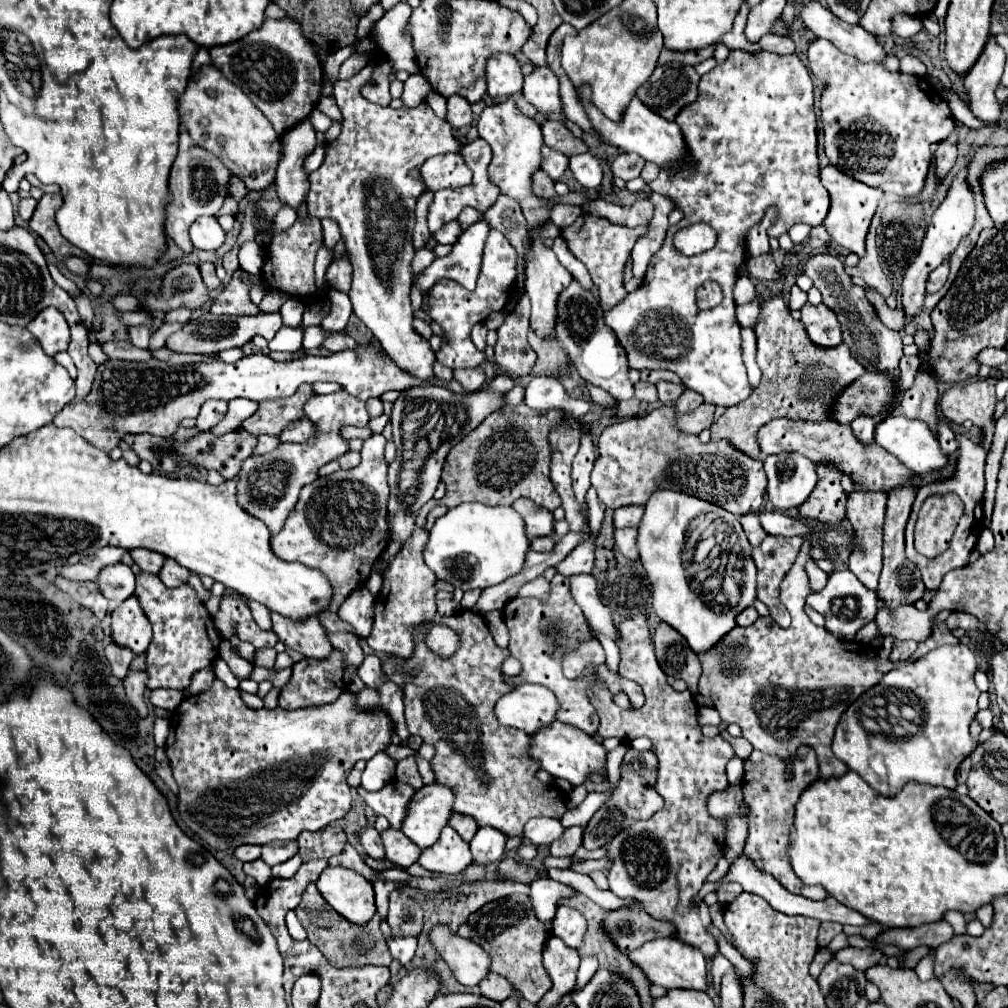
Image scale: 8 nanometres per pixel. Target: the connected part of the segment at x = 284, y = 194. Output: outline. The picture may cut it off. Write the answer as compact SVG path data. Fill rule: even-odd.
M301 121L283 135L283 159L275 177L277 197L283 205L299 209L307 201L309 179L303 171L303 161L315 145L315 129L309 121Z

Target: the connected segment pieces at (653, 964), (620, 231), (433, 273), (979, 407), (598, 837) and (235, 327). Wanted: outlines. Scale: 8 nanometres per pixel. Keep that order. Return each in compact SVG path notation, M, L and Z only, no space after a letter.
M657 937L647 941L631 951L629 959L645 973L653 985L661 985L665 989L707 989L707 963L703 955L691 945L683 945L683 941L675 937Z
M581 215L571 227L561 229L561 237L567 241L571 253L583 261L593 277L593 283L599 287L599 299L605 311L613 309L619 301L621 301L621 281L623 281L623 267L629 259L629 253L633 249L635 237L639 237L639 233L643 233L643 227L623 227L623 225L615 225L603 217L595 217L595 215Z
M479 219L471 227L467 227L463 235L457 239L457 243L453 245L453 251L443 259L435 259L423 271L423 275L417 277L415 285L421 291L427 291L439 279L453 279L469 291L475 289L475 281L481 265L481 253L489 231L491 231L491 225L485 219Z
M985 377L971 381L967 385L953 385L939 401L941 413L951 423L961 419L971 419L983 433L981 447L985 451L991 449L993 441L993 411L995 411L995 377Z
M629 749L623 757L619 785L615 787L611 799L591 817L591 821L587 823L587 827L583 831L583 847L587 851L599 849L599 847L607 845L611 841L611 837L615 837L617 833L621 833L629 825L633 825L637 821L643 821L643 819L649 819L659 809L663 809L665 801L657 793L655 783L657 783L657 757L655 757L655 753L653 751Z
M203 311L203 315L195 315L197 319L191 319L185 323L179 331L169 335L165 347L175 353L219 353L225 349L243 347L247 341L251 341L255 335L263 335L267 341L275 337L275 333L283 327L281 313L257 313L253 317L237 317L237 315L223 315L215 317L209 311Z

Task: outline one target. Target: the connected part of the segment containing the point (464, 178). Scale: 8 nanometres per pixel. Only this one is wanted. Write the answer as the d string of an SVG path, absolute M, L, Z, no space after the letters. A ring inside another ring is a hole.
M445 153L427 159L421 165L421 175L427 189L431 191L455 189L455 187L469 185L471 181L471 169L465 165L459 153Z

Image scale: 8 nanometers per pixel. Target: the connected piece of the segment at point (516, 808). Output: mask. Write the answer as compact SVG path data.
M461 611L453 617L437 615L433 621L451 627L459 635L459 647L449 659L443 659L431 653L431 649L425 643L430 622L424 622L415 629L415 653L411 659L405 661L407 679L403 685L403 691L405 691L403 701L405 701L405 719L407 719L409 733L419 735L425 743L435 747L435 757L431 759L435 781L439 785L447 785L453 791L455 795L453 809L457 813L473 817L479 827L499 829L507 837L521 835L523 825L533 817L557 817L559 819L567 811L567 807L563 809L563 797L555 785L547 785L535 779L535 771L539 769L539 765L535 765L535 761L527 757L529 735L523 733L521 729L499 725L493 713L495 701L511 689L509 685L505 685L503 673L501 673L501 665L509 657L509 649L501 649L493 641L487 629L487 623L481 615Z

